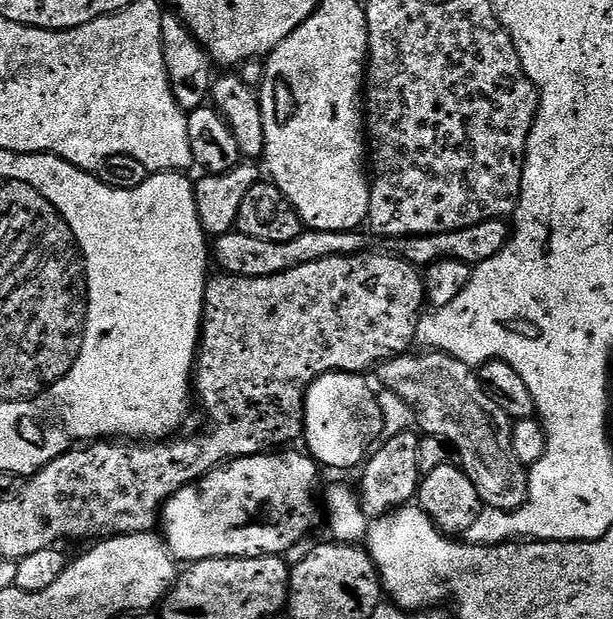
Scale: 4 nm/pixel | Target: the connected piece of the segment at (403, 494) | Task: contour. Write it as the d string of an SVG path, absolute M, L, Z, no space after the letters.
M408 429L396 435L386 436L374 448L370 458L362 464L363 476L359 479L357 494L359 506L362 507L363 514L367 516L368 520L379 519L398 507L408 506L418 496L421 482L419 474L420 436L414 435L413 432L414 430Z

